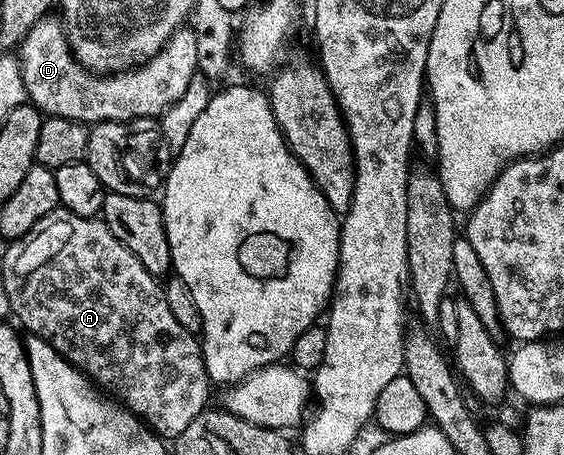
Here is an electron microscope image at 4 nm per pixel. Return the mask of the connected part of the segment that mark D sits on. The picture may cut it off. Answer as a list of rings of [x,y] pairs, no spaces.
[[[57,16],[40,18],[19,47],[21,75],[28,101],[42,115],[86,124],[157,118],[164,110],[174,109],[198,71],[197,55],[196,32],[192,28],[182,28],[174,32],[167,45],[148,62],[116,73],[94,74],[73,57],[62,19]]]

